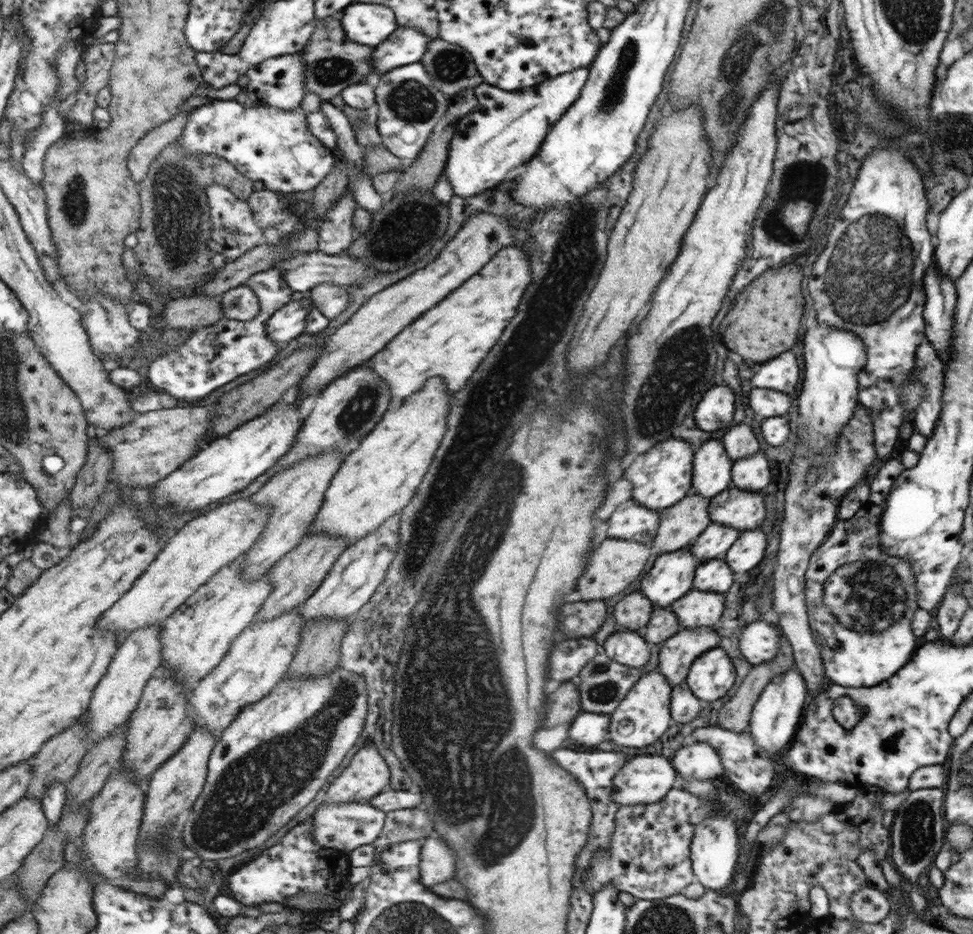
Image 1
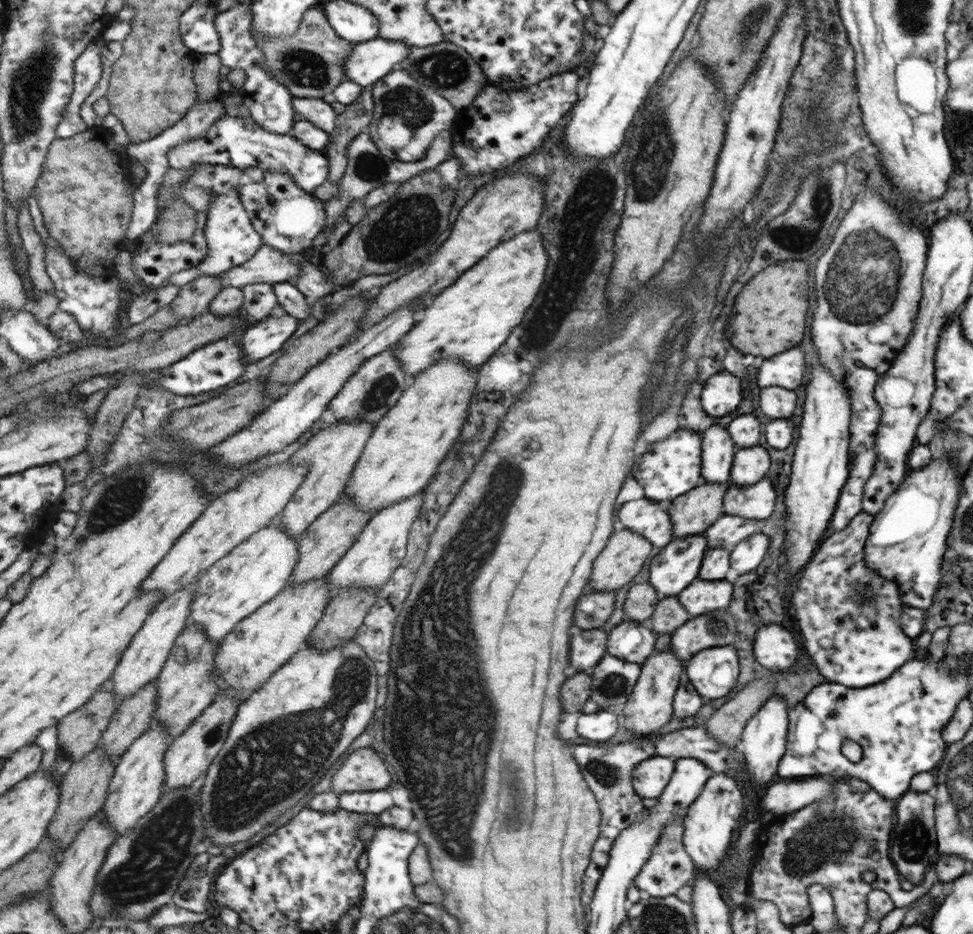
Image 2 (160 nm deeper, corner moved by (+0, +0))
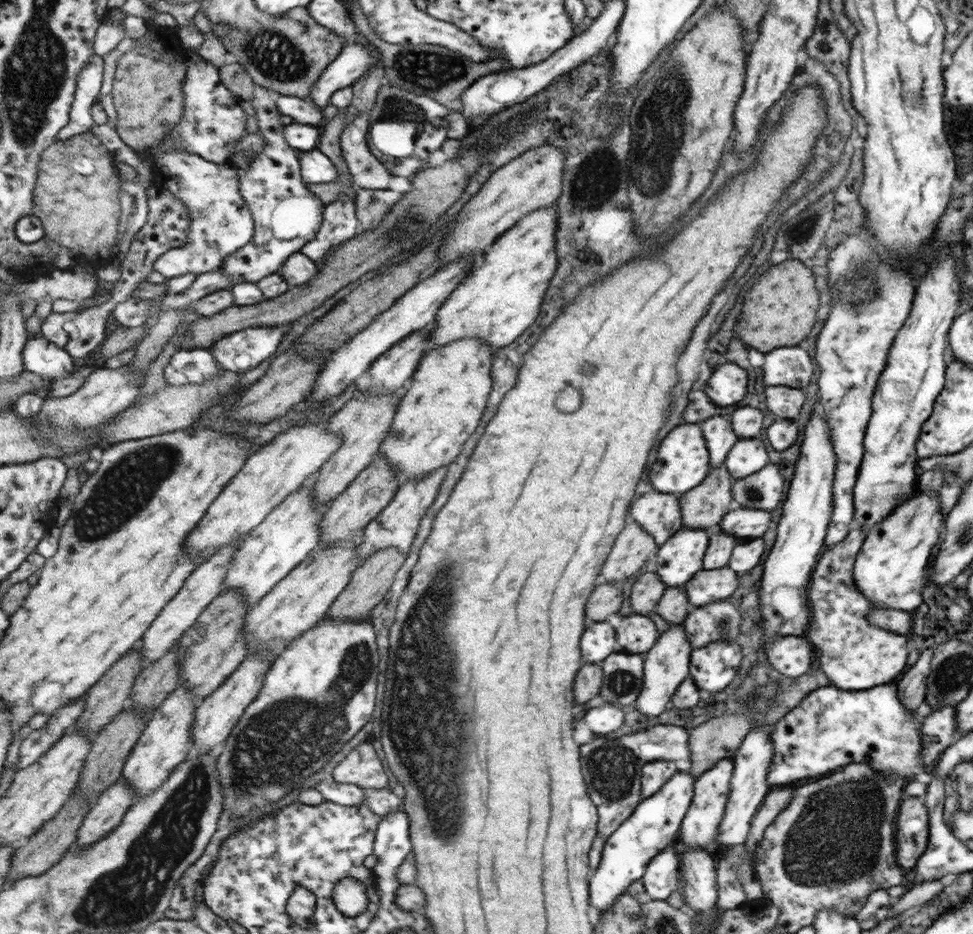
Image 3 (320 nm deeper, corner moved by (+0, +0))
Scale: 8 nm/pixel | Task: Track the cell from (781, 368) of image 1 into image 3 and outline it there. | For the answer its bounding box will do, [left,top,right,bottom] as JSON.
[763,346,813,390]

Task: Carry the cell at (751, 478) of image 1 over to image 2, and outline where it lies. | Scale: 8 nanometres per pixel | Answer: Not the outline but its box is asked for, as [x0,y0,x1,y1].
[732,445,769,485]

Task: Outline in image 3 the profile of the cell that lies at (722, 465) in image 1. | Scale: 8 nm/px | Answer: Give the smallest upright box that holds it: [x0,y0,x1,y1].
[702,415,739,468]

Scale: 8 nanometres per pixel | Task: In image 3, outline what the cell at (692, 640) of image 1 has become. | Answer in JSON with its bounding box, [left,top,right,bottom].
[681,600,739,650]

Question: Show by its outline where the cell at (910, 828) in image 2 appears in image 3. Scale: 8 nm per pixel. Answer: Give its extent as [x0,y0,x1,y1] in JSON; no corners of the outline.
[896,797,928,870]

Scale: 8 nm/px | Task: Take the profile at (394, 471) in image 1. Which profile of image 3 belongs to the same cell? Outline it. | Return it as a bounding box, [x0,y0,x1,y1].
[377,338,495,486]

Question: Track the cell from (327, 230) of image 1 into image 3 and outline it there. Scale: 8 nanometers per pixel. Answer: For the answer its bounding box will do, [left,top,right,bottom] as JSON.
[341,114,392,189]

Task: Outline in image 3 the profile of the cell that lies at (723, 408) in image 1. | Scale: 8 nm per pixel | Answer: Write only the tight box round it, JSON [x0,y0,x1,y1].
[703,364,747,406]

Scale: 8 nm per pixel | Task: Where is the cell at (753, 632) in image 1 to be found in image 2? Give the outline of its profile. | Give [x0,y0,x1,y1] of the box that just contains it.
[751,623,797,670]

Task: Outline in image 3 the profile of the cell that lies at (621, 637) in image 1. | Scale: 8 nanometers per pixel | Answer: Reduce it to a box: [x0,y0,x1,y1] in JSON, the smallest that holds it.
[614,614,657,655]

